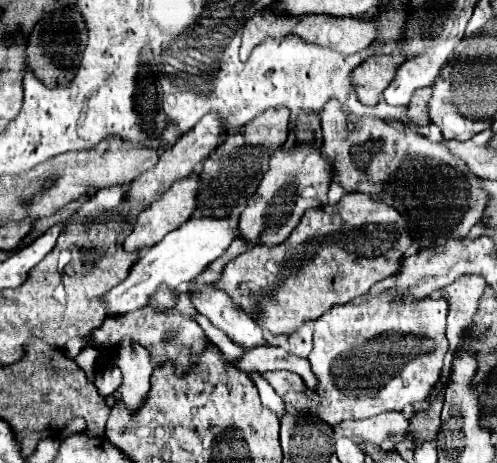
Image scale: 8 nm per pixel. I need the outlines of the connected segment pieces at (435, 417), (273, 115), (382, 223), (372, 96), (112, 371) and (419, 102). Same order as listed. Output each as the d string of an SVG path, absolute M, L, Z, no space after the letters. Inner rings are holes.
M434 400L426 410L428 414L420 412L414 418L410 418L410 432L418 444L436 438L436 432L440 428L440 410L442 410L442 402Z
M268 108L266 112L256 116L246 126L234 130L232 134L244 132L246 144L264 144L264 146L276 144L276 148L278 148L286 142L288 122L290 122L288 108Z
M352 192L352 196L346 194L346 198L352 198L352 204L320 206L308 210L284 242L276 246L256 244L252 250L232 260L224 268L222 280L216 282L226 292L232 292L236 304L248 310L258 326L272 336L294 334L298 328L302 328L304 322L318 320L334 304L344 304L348 300L364 296L376 282L400 272L402 256L412 246L412 234L404 216L394 206L374 202L372 196L362 192ZM258 308L262 308L264 314L260 314Z
M402 54L398 56L368 56L352 74L352 80L356 80L356 94L362 104L378 104L382 92L392 84L398 66L406 58Z
M110 364L108 368L104 368L96 376L96 382L94 384L96 384L98 392L104 394L104 398L112 396L120 388L120 384L122 384L122 372L120 372L120 368L116 364Z
M422 88L420 92L416 92L416 96L412 98L412 104L408 106L408 116L416 126L430 124L430 118L428 118L430 96L432 96L432 88Z

